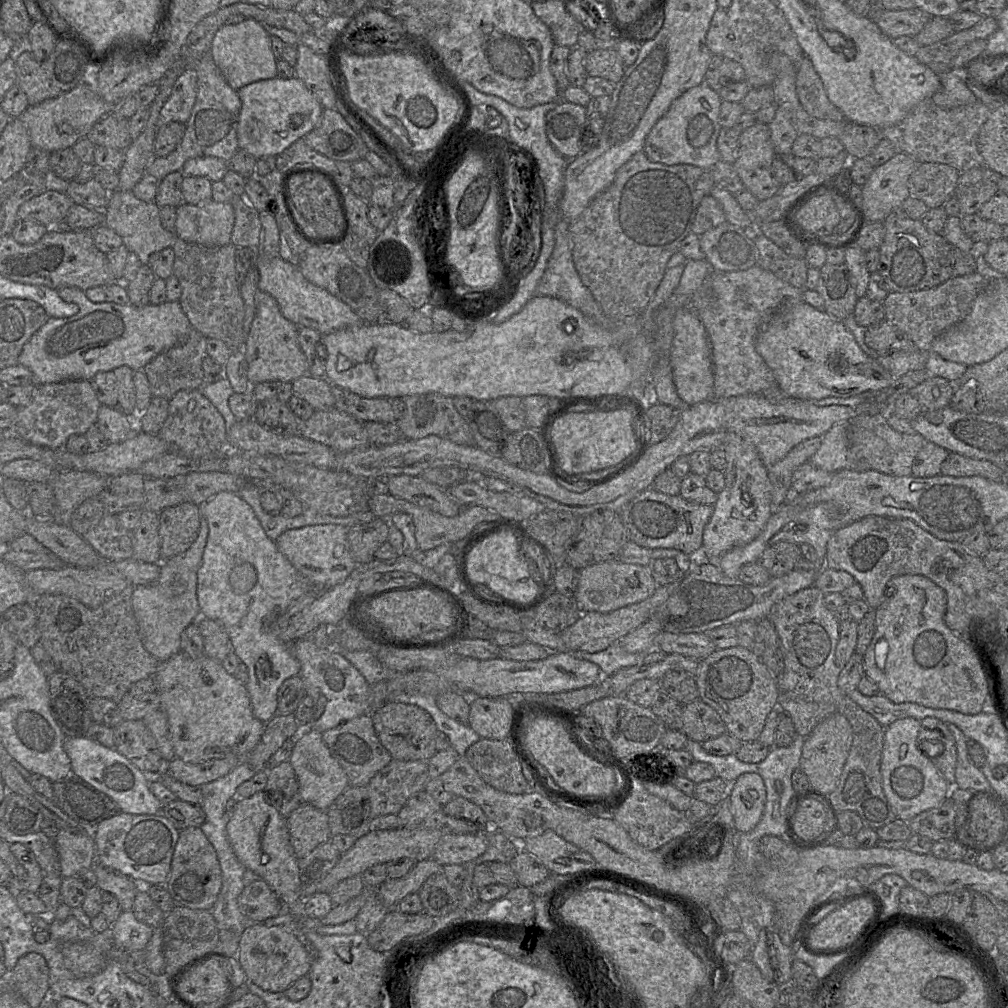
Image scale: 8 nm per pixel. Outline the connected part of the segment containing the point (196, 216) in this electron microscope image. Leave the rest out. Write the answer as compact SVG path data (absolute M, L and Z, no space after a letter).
M209 200L196 205L183 202L176 210L175 234L188 243L224 246L231 243L234 222L231 202Z

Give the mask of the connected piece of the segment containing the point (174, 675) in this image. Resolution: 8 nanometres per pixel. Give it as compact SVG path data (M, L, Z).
M180 651L159 662L153 678L159 688L161 709L167 715L170 739L177 758L192 764L212 759L245 758L260 741L265 723L254 716L246 685L228 674L219 661L206 655L193 659Z

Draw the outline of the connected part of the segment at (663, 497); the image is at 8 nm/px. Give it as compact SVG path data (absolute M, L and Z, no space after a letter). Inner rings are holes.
M650 487L619 510L628 540L650 550L677 549L690 556L700 553L703 531L713 514L713 505L690 502L681 495L670 496Z

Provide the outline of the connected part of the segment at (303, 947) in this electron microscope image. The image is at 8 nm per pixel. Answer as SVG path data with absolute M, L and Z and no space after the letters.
M254 923L241 934L236 960L248 980L272 993L285 992L298 979L308 975L312 965L309 945L303 939L287 928L267 927L263 923Z

